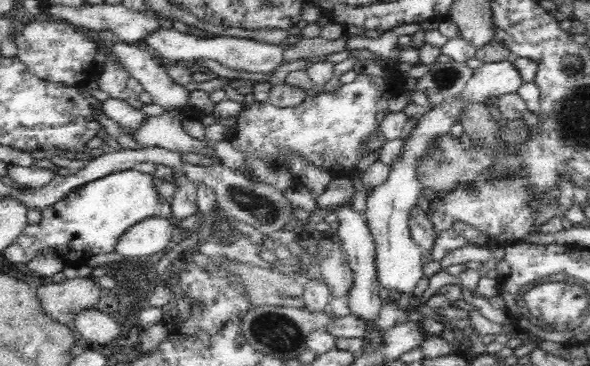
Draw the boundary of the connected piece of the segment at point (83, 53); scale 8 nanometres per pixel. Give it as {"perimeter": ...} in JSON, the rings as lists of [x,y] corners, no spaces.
{"perimeter":[[[35,19],[29,23],[19,37],[17,43],[17,57],[41,79],[63,83],[67,87],[87,85],[89,73],[93,67],[93,57],[97,55],[97,45],[89,41],[87,33],[83,29],[77,29],[73,25],[53,21],[53,19]]]}

